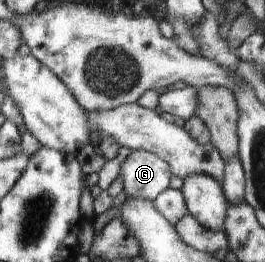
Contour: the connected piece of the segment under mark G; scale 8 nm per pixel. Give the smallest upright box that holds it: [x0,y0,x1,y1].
[120,150,172,201]

